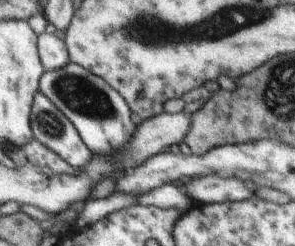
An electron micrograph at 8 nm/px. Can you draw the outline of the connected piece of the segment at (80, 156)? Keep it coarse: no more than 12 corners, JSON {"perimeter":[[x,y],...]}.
{"perimeter":[[43,93],[35,138],[72,167],[93,158],[76,125]]}

